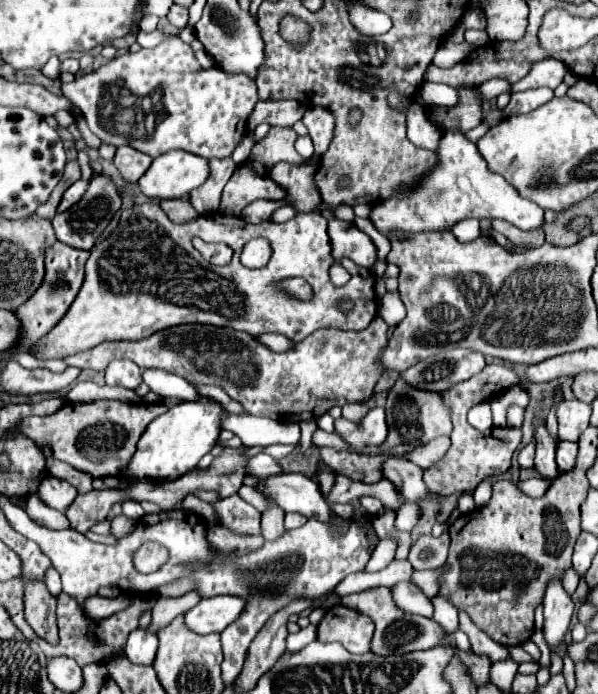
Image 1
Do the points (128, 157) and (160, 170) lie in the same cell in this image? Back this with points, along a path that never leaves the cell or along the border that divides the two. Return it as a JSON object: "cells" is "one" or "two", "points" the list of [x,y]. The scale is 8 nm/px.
{"cells":"two","points":[[135,185],[138,183],[138,180],[146,173],[146,170],[148,170],[148,168],[151,166],[153,159]]}

